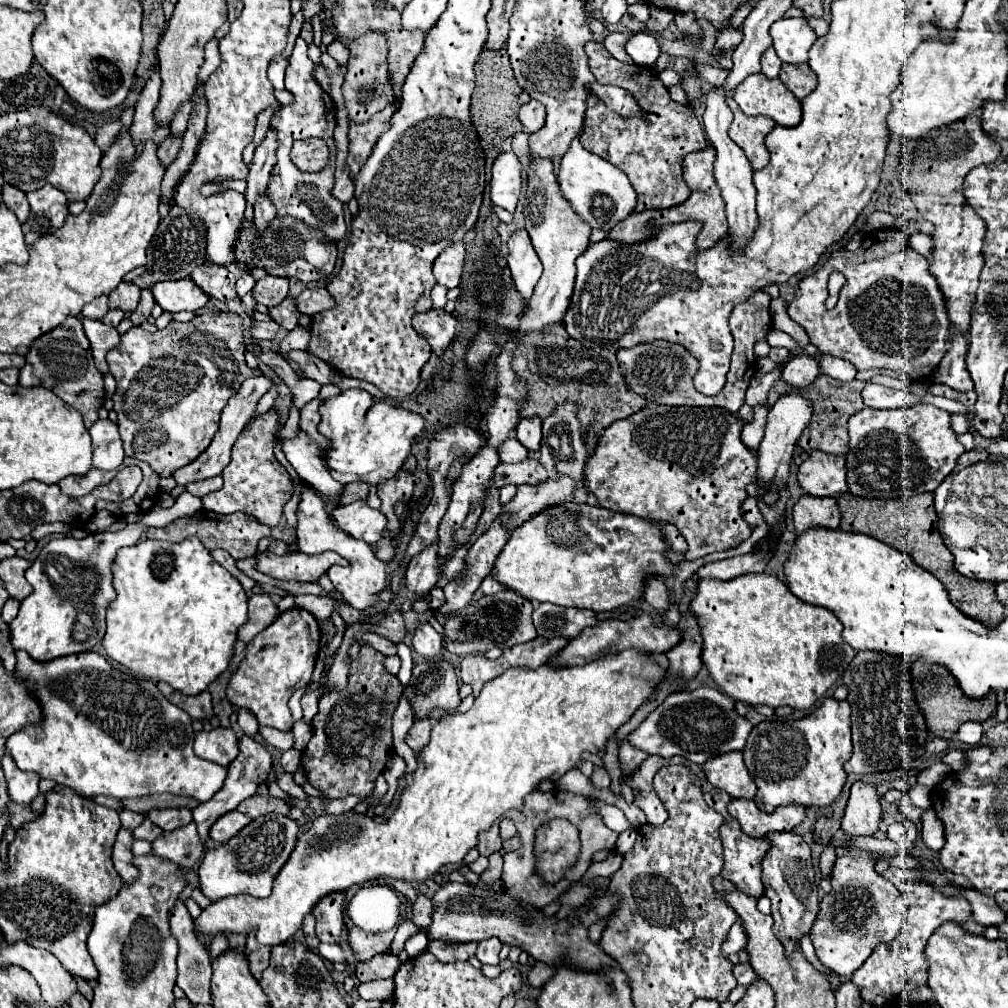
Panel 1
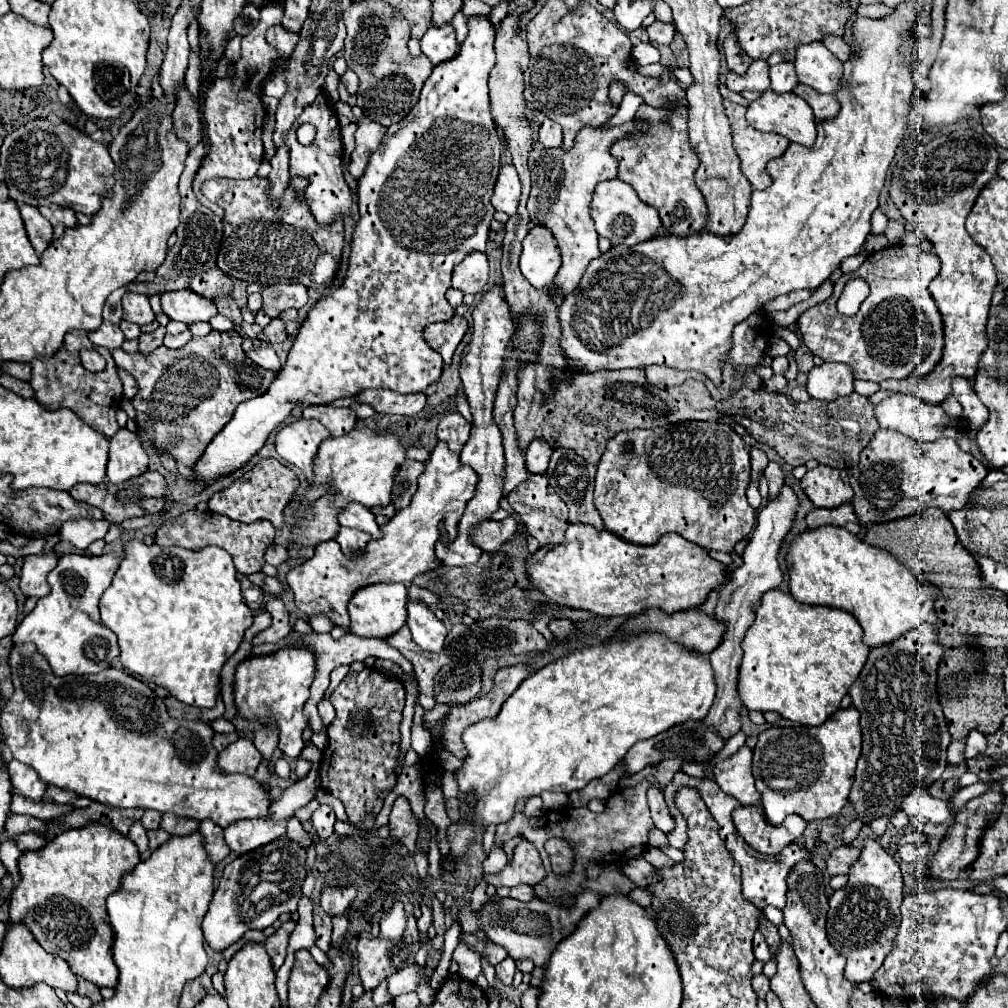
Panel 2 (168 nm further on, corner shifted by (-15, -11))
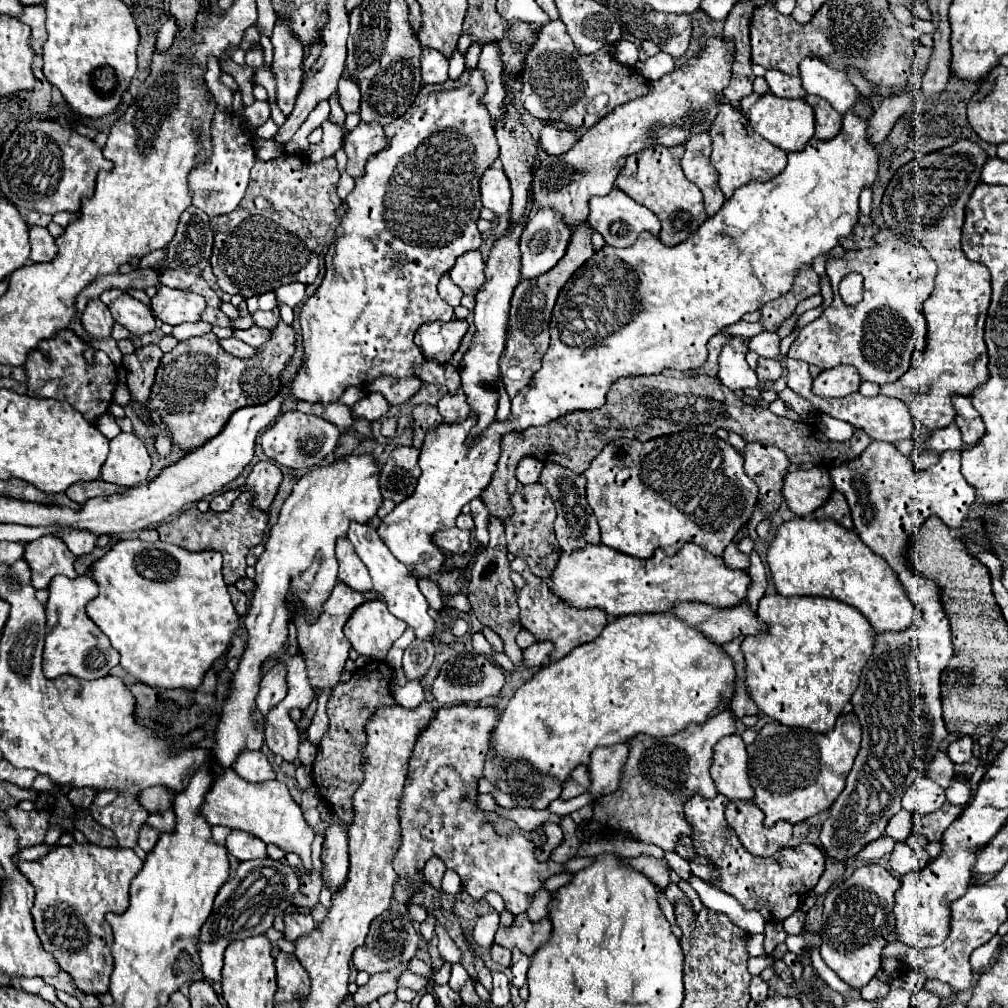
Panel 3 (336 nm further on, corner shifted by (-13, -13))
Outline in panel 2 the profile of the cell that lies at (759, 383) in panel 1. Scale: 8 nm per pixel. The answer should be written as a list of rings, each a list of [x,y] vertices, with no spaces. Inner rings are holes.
[[[770,462],[770,464],[766,466],[766,470],[764,470],[764,476],[766,476],[768,488],[770,488],[768,500],[778,498],[778,496],[780,496],[780,486],[784,486],[784,472],[782,472],[782,468],[780,468],[778,464]]]

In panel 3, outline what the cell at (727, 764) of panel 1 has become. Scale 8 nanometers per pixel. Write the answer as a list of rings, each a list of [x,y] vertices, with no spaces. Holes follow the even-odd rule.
[[[738,734],[726,736],[716,744],[710,774],[718,792],[730,800],[754,798],[754,790],[748,782],[748,752]]]

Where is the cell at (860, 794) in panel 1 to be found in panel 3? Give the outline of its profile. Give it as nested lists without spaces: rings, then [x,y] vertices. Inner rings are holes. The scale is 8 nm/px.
[[[864,864],[860,868],[856,868],[852,872],[850,878],[836,882],[824,898],[824,924],[820,930],[820,938],[822,938],[822,946],[820,946],[820,954],[824,958],[824,962],[850,986],[854,988],[862,988],[866,986],[876,972],[880,970],[880,956],[882,956],[882,948],[888,942],[888,936],[894,934],[896,930],[896,916],[892,912],[894,908],[894,894],[900,886],[900,880],[894,878],[886,868],[882,868],[880,864]]]

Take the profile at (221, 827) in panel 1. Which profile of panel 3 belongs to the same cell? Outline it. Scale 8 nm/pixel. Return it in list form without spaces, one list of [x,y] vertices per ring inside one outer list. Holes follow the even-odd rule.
[[[232,830],[230,836],[226,838],[226,848],[232,856],[238,860],[252,860],[252,858],[266,858],[266,844],[258,840],[256,836],[242,832],[242,830]]]

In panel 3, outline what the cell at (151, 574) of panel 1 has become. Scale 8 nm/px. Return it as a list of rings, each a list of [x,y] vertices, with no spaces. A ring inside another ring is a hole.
[[[118,540],[92,570],[100,592],[88,602],[86,612],[120,652],[120,666],[138,682],[162,690],[194,692],[212,664],[226,654],[240,628],[240,616],[234,610],[226,582],[222,578],[222,554],[214,550],[188,552],[164,542]]]

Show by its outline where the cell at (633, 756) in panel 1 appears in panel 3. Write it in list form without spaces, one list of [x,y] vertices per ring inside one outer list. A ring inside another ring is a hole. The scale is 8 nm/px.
[[[678,836],[678,840],[676,840],[676,852],[682,856],[682,858],[686,858],[686,860],[690,860],[690,856],[692,856],[692,846],[690,846],[690,838],[688,836]]]

